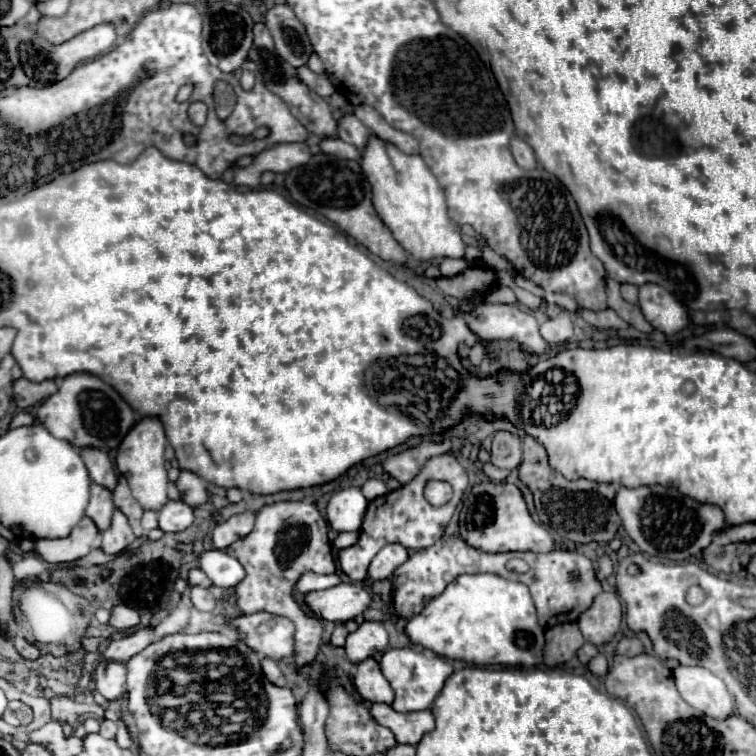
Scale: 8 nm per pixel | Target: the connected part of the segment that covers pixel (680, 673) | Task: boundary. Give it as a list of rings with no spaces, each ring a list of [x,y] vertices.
[[[677,666],[673,676],[683,700],[693,708],[717,720],[725,720],[733,714],[733,696],[727,692],[723,680],[709,670],[699,666]]]

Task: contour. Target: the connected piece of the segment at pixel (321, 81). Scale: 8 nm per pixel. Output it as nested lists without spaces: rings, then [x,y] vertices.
[[[307,66],[299,68],[299,70],[297,70],[297,76],[299,76],[315,94],[319,94],[319,96],[331,96],[331,94],[335,92],[331,80],[329,80],[325,74],[315,74],[315,72],[311,72]]]

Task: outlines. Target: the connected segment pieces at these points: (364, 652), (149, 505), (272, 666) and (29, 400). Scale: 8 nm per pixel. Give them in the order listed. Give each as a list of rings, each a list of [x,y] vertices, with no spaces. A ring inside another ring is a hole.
[[[363,622],[353,634],[347,636],[345,652],[353,664],[361,664],[365,658],[383,652],[387,648],[387,632],[381,622]]]
[[[147,416],[135,422],[135,428],[127,432],[123,444],[119,444],[117,448],[117,456],[115,456],[117,470],[127,478],[129,488],[143,510],[161,510],[161,506],[167,502],[165,446],[167,446],[167,438],[165,438],[163,422],[155,416]]]
[[[263,658],[263,660],[261,660],[261,668],[263,668],[263,674],[267,676],[267,680],[271,680],[271,682],[277,684],[277,686],[287,686],[287,680],[285,680],[285,676],[283,676],[283,672],[279,670],[279,666],[277,666],[275,660]]]
[[[19,378],[13,384],[13,394],[15,394],[15,404],[19,408],[29,408],[35,406],[39,402],[43,402],[45,398],[49,398],[51,394],[57,392],[57,384],[53,380],[43,380],[43,382],[31,382],[27,378]]]

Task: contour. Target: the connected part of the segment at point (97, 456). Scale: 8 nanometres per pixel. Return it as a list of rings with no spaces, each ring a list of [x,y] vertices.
[[[81,448],[79,452],[89,470],[91,480],[113,490],[117,486],[117,470],[107,452],[99,452],[99,448]]]

